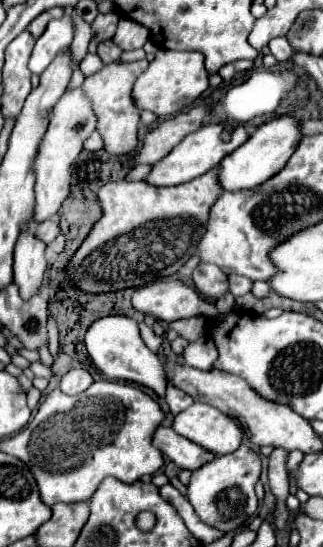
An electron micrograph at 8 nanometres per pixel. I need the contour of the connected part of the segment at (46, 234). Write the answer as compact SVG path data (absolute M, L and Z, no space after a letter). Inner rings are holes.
M44 220L44 222L40 222L38 226L36 226L36 236L42 240L42 242L50 242L50 240L54 240L56 236L60 234L60 224L56 222L56 220Z

